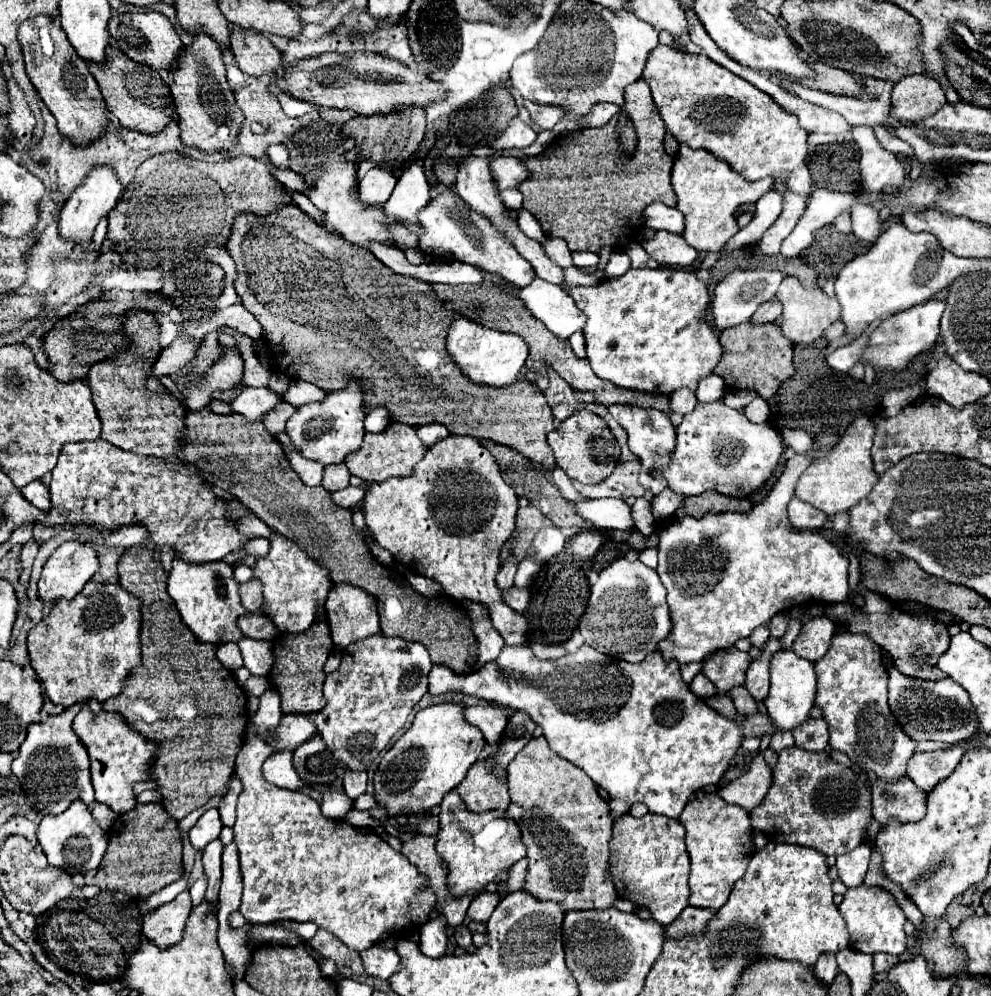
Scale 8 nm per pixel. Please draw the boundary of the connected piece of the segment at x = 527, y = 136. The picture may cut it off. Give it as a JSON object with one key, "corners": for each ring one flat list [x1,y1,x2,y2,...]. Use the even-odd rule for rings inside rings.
{"corners":[[514,118,510,122,510,126,504,130,502,138,498,138,498,140,492,142,492,148,496,148,496,150,506,150,506,148,524,150,524,148,532,146,536,138,538,138,538,132,536,130,532,130,520,118]]}

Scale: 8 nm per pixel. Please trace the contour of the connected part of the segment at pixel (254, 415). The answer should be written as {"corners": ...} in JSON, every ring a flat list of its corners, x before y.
{"corners":[[246,388,232,402,232,410,246,416,248,422,260,422,260,414,272,410,282,398,268,388]]}

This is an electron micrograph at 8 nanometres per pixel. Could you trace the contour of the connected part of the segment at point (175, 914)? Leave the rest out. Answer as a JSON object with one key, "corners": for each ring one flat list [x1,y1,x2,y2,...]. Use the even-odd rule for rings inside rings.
{"corners":[[184,890,172,902,158,906,152,912,140,916,142,936,158,948,170,948,182,938,184,922,190,914,190,894]]}

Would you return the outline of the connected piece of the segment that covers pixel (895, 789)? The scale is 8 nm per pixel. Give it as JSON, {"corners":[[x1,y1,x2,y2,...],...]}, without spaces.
{"corners":[[910,778,896,782,874,780,872,782,872,814,880,826,890,820,918,822,926,816,926,794]]}

